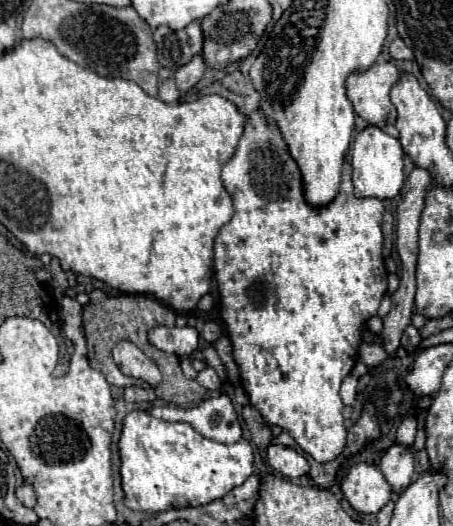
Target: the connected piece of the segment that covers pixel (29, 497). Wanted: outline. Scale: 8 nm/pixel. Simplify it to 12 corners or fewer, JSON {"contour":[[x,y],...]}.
{"contour":[[22,484],[16,490],[16,498],[26,506],[34,508],[36,494],[30,484]]}

